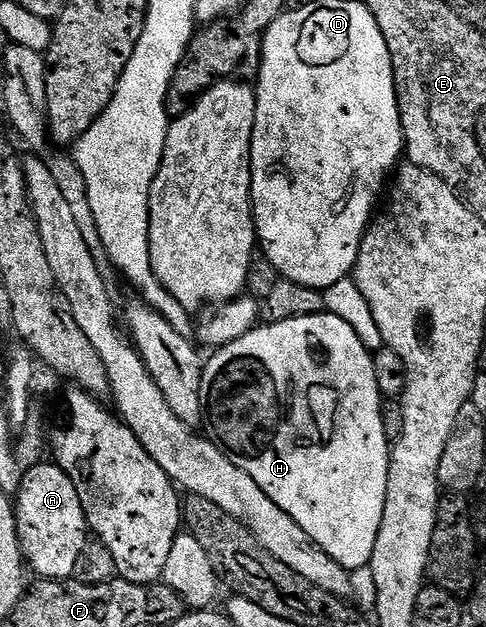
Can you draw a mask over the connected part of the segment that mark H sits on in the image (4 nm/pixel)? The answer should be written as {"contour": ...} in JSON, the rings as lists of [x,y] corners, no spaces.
{"contour":[[[327,311],[316,312],[312,316],[291,317],[287,321],[277,323],[266,323],[264,326],[258,326],[251,329],[243,338],[235,342],[225,344],[216,349],[213,356],[204,361],[203,364],[203,382],[201,383],[201,397],[203,398],[204,419],[209,420],[211,439],[218,448],[235,462],[239,470],[251,474],[255,482],[259,485],[259,490],[279,506],[299,526],[303,526],[307,538],[315,542],[339,566],[354,570],[369,567],[371,558],[375,554],[375,538],[379,538],[379,526],[383,522],[383,506],[387,502],[387,478],[389,477],[389,454],[391,451],[391,441],[384,434],[384,418],[382,416],[383,397],[379,390],[379,382],[375,382],[375,366],[373,365],[373,353],[359,342],[359,334],[343,322],[343,318],[335,318],[335,314]]]}

